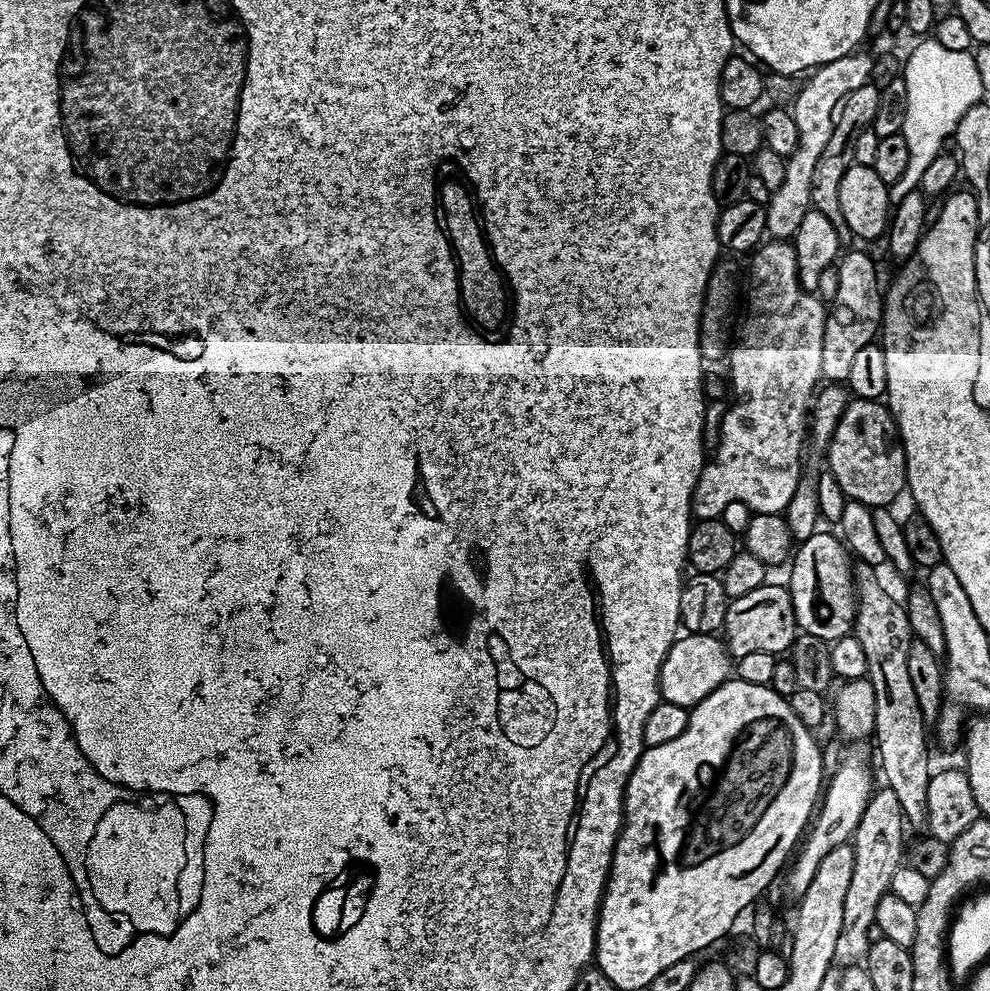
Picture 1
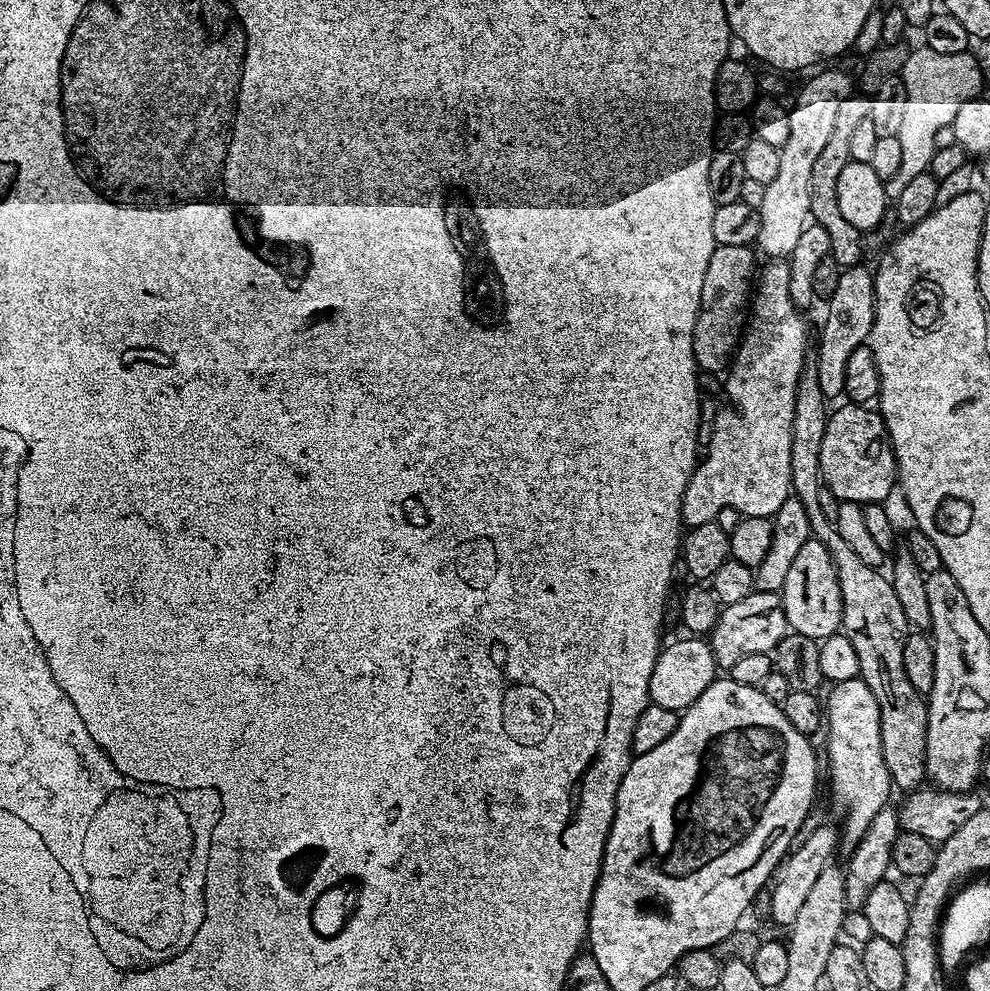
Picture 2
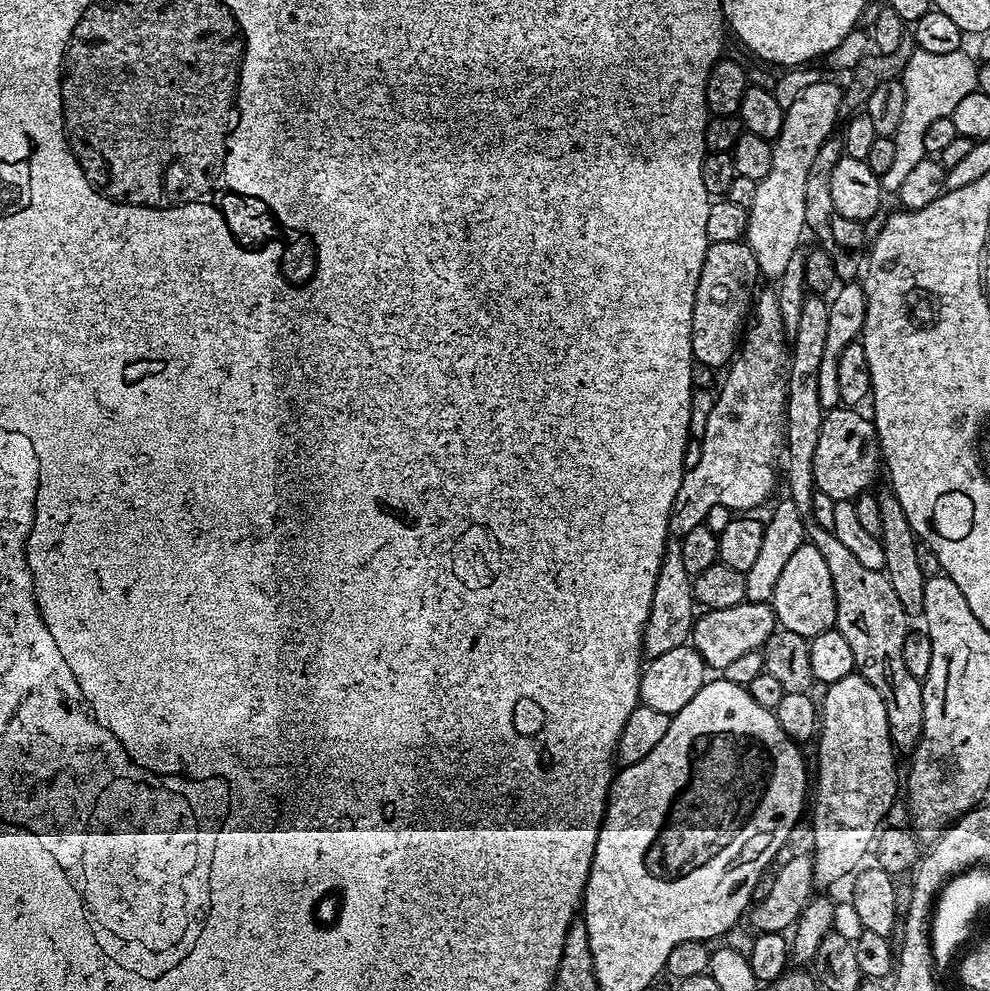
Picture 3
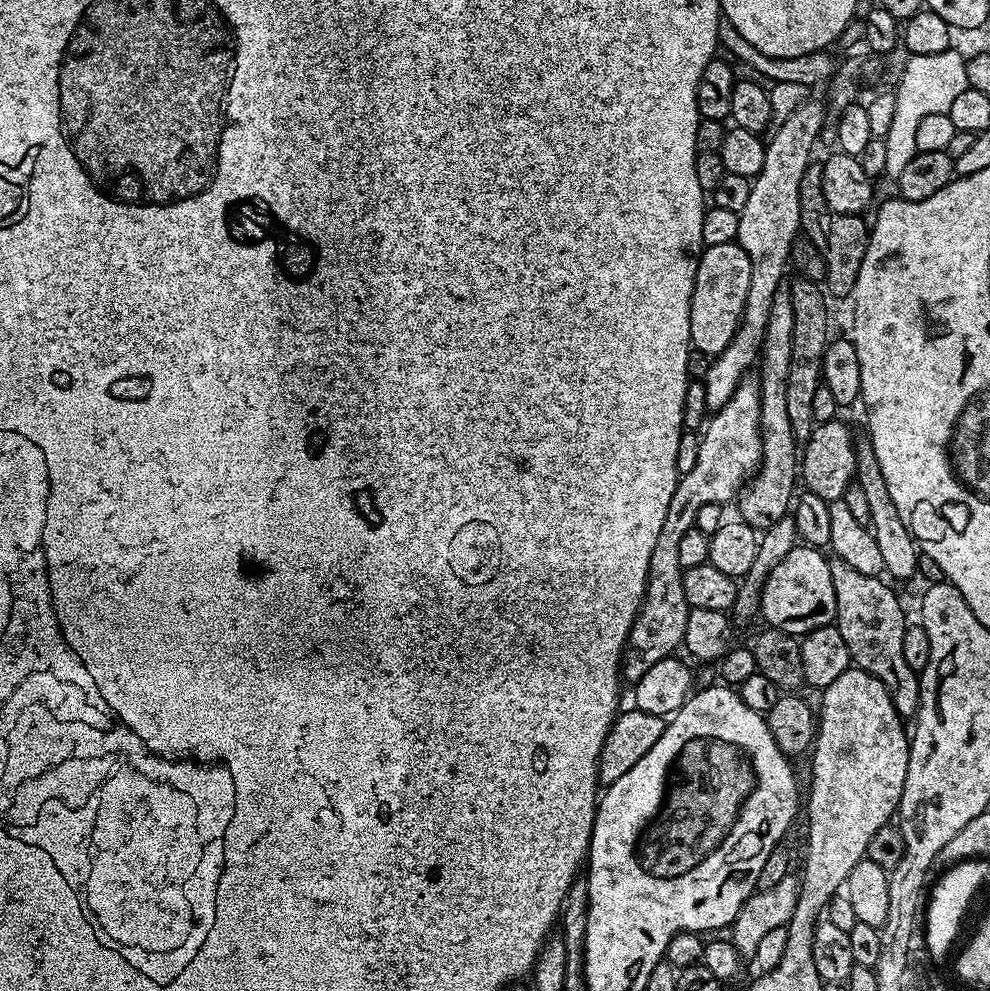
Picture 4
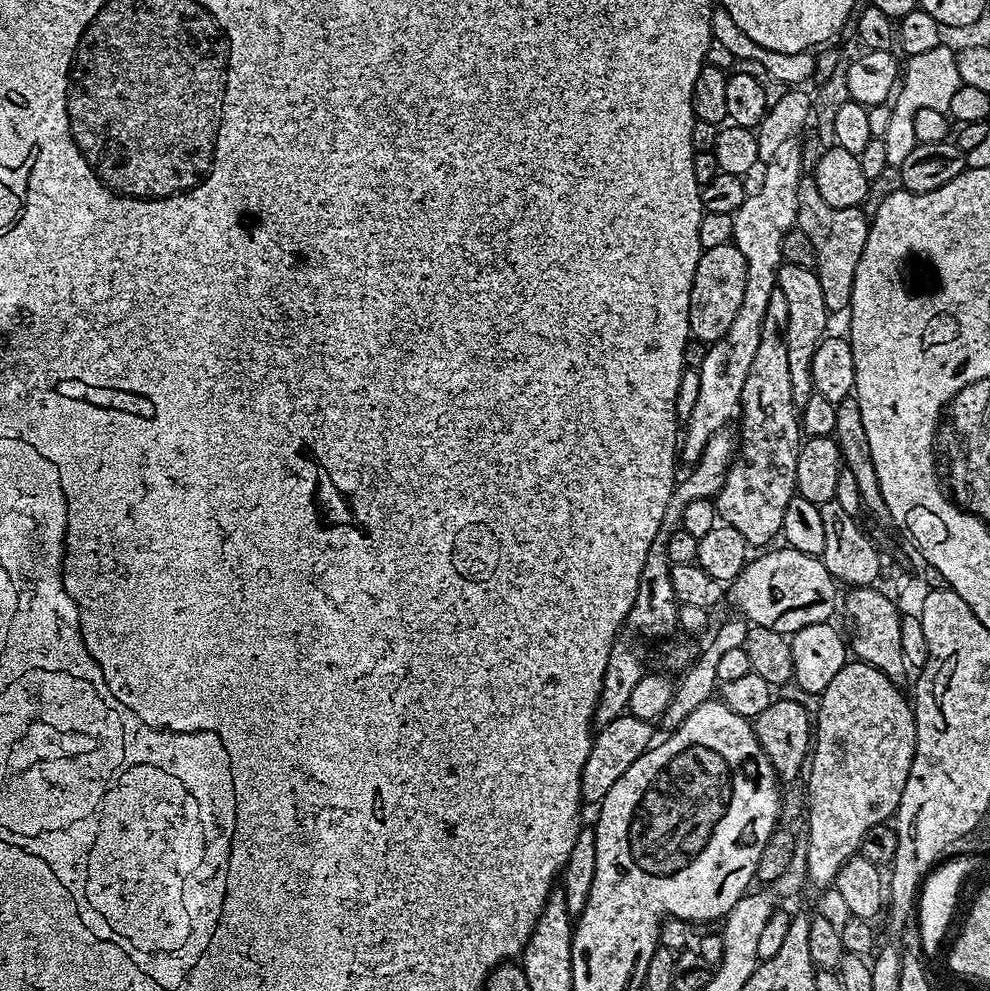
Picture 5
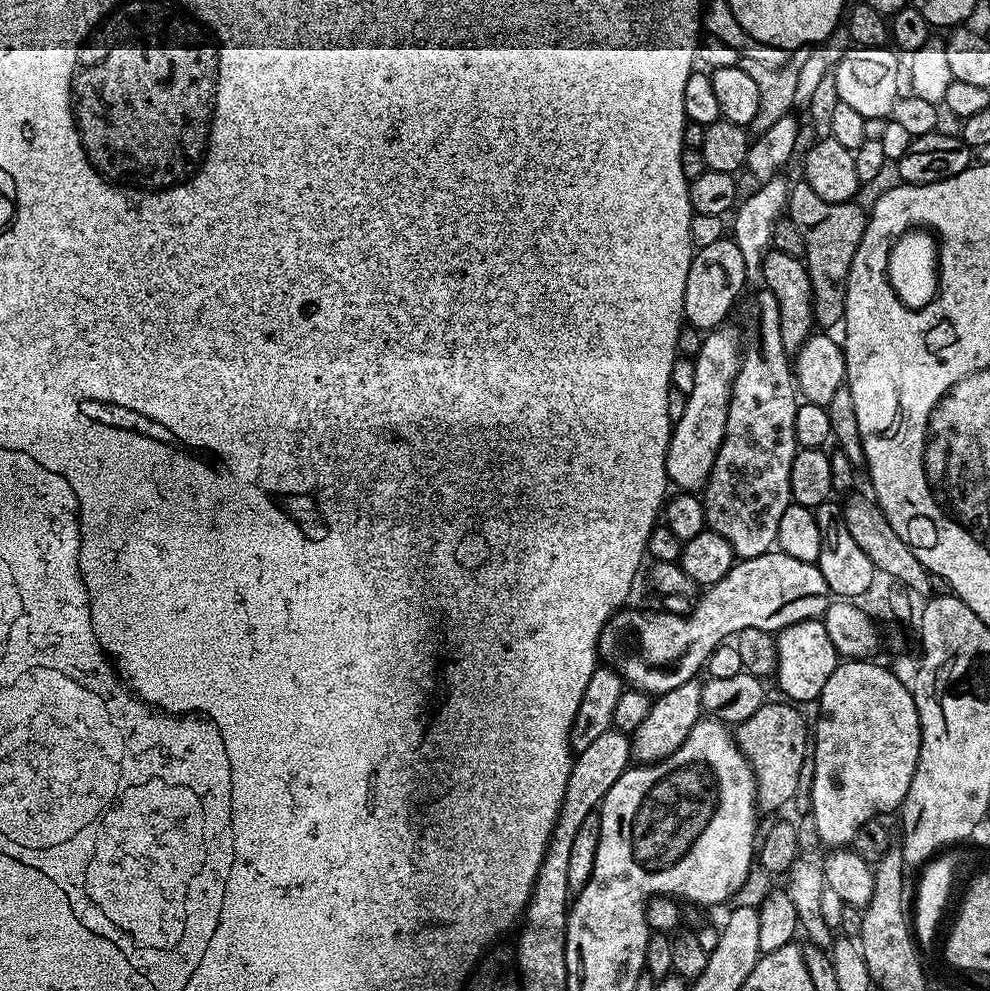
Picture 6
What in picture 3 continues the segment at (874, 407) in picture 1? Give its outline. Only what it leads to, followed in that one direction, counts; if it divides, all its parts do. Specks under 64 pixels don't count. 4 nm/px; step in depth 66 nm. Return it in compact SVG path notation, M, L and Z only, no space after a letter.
M843 406L829 409L822 422L822 432L818 436L817 449L814 450L814 484L815 491L830 496L833 502L854 500L865 493L882 470L882 449L876 436L875 423L857 409Z

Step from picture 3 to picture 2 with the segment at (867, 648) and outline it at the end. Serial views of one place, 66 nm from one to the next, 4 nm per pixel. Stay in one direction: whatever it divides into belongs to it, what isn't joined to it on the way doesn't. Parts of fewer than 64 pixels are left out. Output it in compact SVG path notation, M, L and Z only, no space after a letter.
M821 514L811 517L811 535L820 543L821 549L832 559L832 568L836 571L836 582L840 586L840 624L842 634L850 638L858 653L859 677L873 691L878 702L878 714L881 715L882 756L890 778L897 789L916 788L926 780L926 730L928 729L928 702L914 686L910 686L910 678L906 678L906 669L902 667L902 646L907 638L910 625L906 614L902 614L902 606L898 602L898 594L894 594L891 579L881 569L868 566L862 562L861 556L853 546L842 538L835 523Z

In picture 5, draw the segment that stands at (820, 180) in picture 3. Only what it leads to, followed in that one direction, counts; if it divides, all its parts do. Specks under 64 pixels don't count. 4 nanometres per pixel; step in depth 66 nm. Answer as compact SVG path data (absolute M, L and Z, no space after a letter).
M801 175L798 182L798 210L795 227L800 228L813 243L814 271L818 282L822 284L822 298L826 300L829 313L847 313L852 303L854 290L854 270L858 270L858 262L862 258L862 250L868 237L869 217L865 216L863 207L835 208L830 206L818 194L818 182L815 175Z

